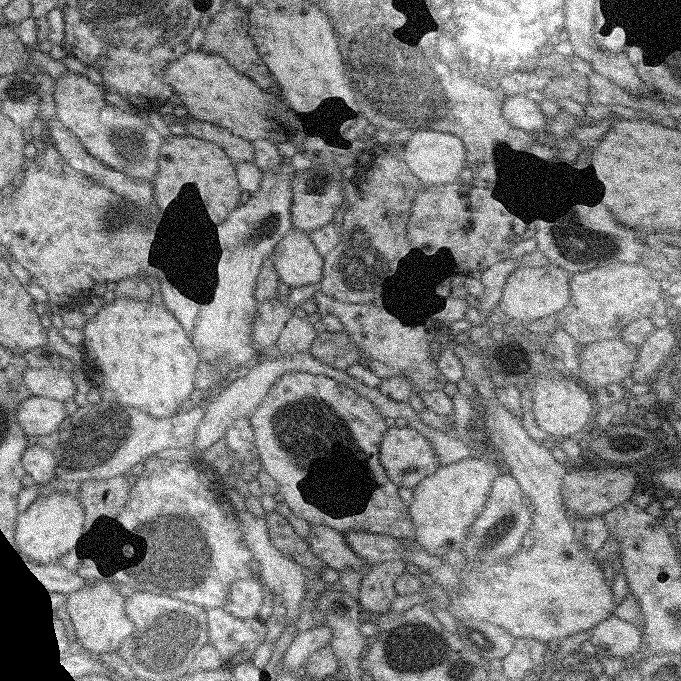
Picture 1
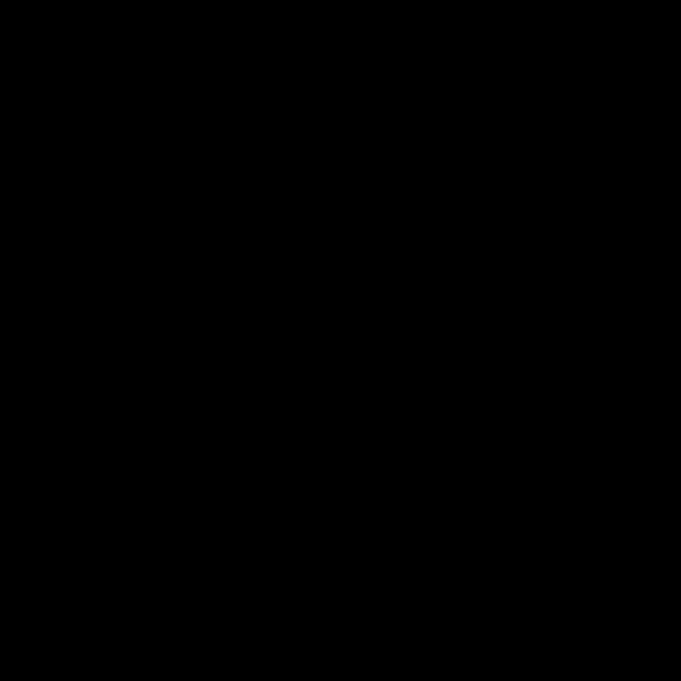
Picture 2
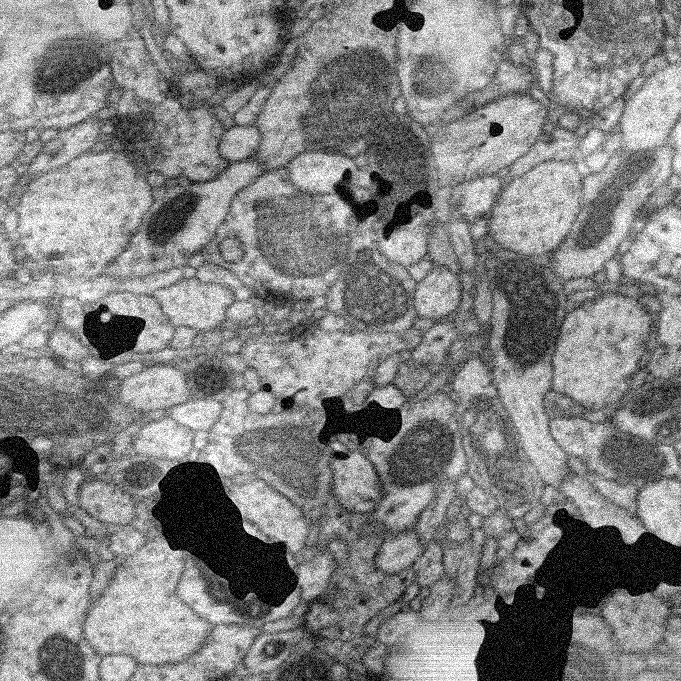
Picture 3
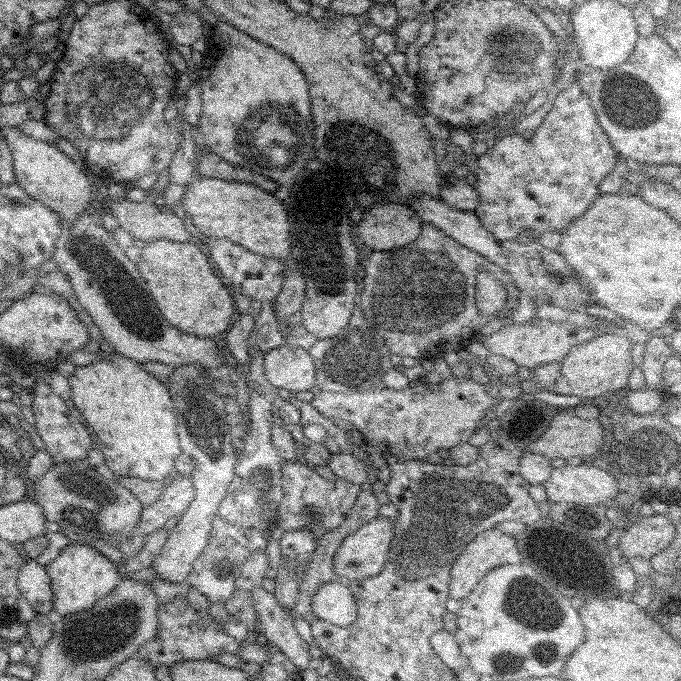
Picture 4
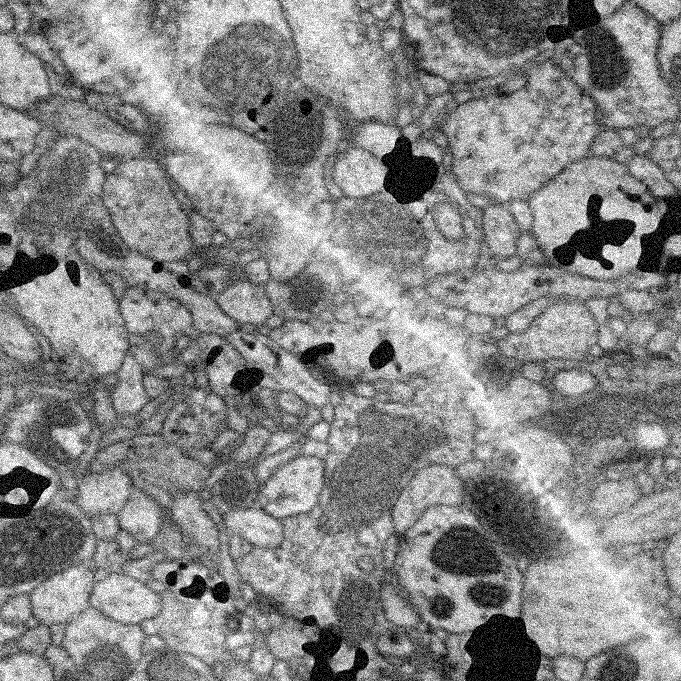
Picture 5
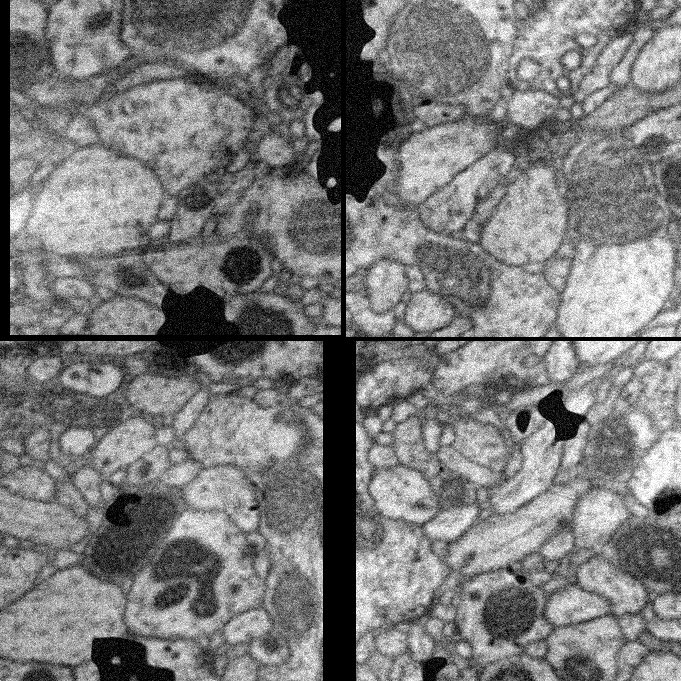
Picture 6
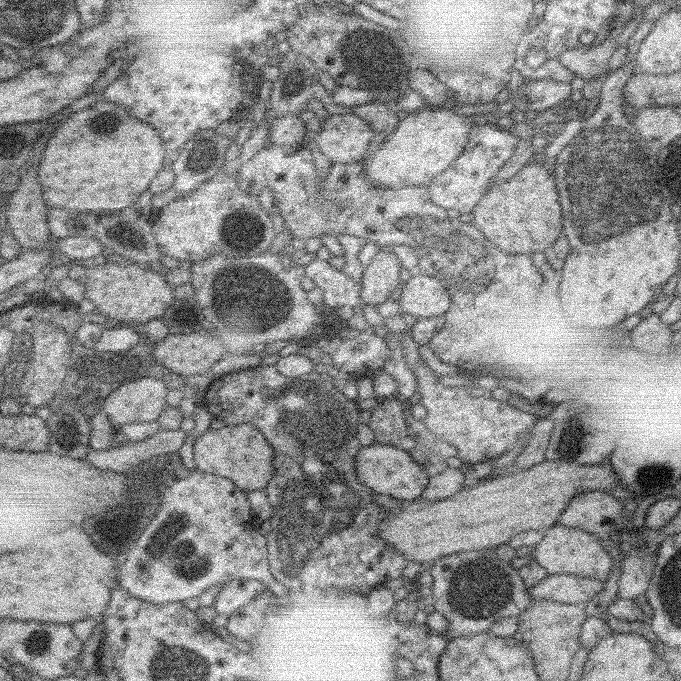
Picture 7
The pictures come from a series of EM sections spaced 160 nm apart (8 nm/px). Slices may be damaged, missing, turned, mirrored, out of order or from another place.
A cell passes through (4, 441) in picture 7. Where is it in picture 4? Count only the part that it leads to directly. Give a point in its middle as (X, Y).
(645, 537)

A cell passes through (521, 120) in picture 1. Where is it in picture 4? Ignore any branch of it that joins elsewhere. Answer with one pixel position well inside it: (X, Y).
(458, 194)

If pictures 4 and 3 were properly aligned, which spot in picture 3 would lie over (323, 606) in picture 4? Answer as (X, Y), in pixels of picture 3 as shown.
(419, 541)

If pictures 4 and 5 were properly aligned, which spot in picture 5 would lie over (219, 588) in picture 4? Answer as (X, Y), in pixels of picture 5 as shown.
(154, 509)

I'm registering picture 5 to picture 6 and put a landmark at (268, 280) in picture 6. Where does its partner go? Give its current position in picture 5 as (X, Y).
(425, 293)

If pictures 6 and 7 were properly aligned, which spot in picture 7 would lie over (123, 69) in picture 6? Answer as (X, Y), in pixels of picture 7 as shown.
(134, 31)

